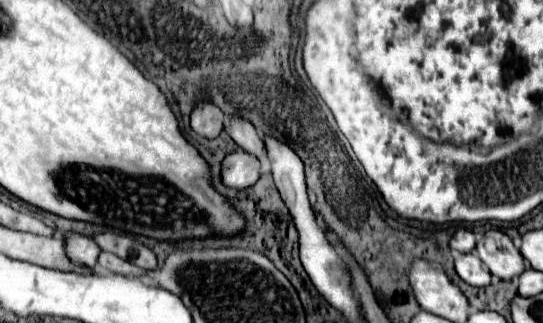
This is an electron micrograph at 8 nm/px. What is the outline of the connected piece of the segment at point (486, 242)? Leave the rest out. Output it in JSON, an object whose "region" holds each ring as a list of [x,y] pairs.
{"region":[[[490,229],[486,231],[474,249],[474,255],[488,267],[488,271],[500,279],[512,279],[518,277],[524,267],[524,257],[520,251],[512,245],[510,237],[502,231]]]}

